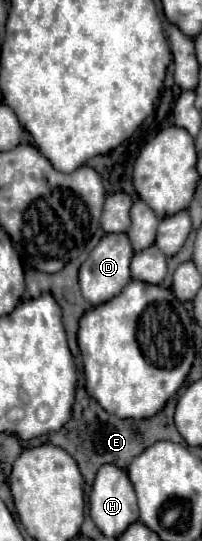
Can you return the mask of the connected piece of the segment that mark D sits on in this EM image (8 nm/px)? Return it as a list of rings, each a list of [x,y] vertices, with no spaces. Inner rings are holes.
[[[105,234],[79,268],[79,286],[83,298],[89,300],[93,306],[97,306],[117,296],[117,292],[121,292],[121,288],[125,288],[125,284],[131,280],[131,272],[129,272],[131,256],[133,256],[133,248],[125,234]]]

